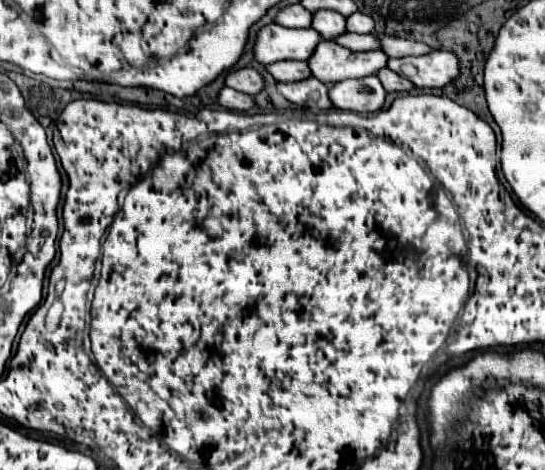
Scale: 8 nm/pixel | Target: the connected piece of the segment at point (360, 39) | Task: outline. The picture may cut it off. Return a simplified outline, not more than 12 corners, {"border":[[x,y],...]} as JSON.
{"border":[[343,33],[337,41],[351,51],[379,49],[373,35]]}

